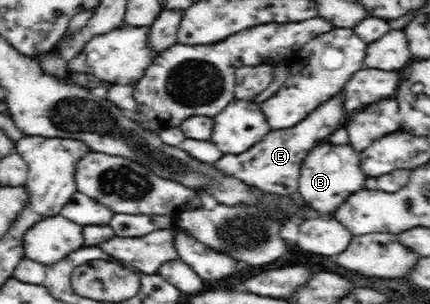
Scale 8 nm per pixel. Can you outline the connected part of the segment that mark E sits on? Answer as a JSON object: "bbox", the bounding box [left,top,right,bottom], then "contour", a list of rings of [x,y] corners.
{"bbox":[213,91,347,196],"contour":[[[339,91],[339,95],[329,98],[329,101],[315,107],[315,111],[312,111],[311,115],[307,115],[307,119],[303,119],[295,127],[267,133],[261,143],[253,145],[253,149],[239,153],[239,155],[223,155],[213,165],[219,171],[223,171],[225,175],[237,177],[243,183],[247,183],[250,187],[256,187],[263,193],[279,196],[294,194],[298,191],[301,163],[308,157],[307,153],[324,143],[331,134],[344,126],[347,115],[343,111],[344,105],[343,107],[341,105],[342,92]]]}

